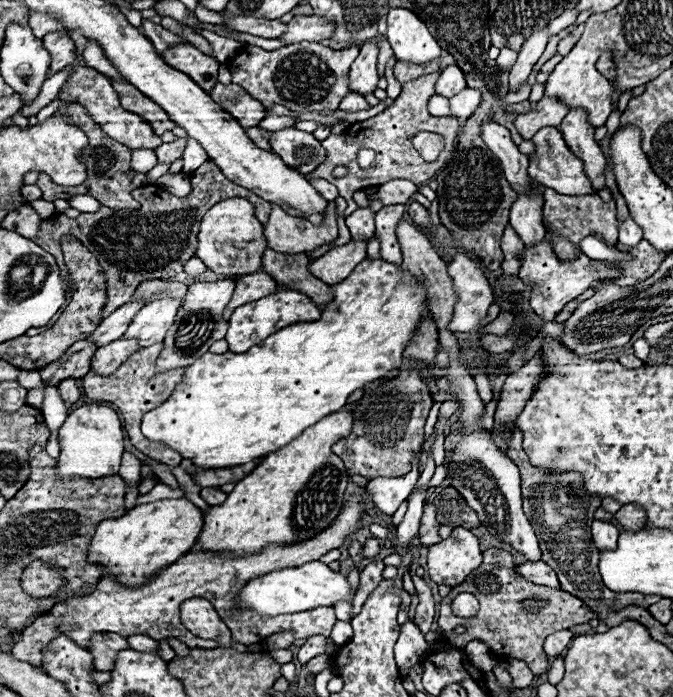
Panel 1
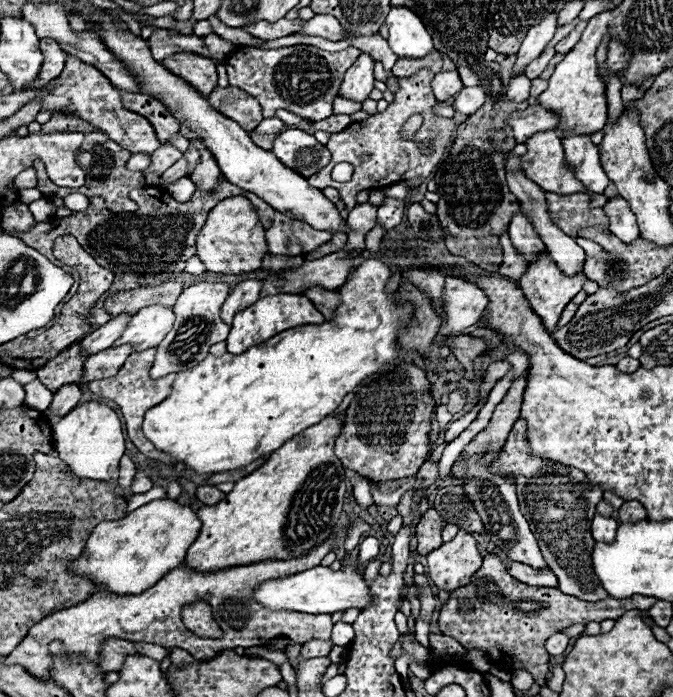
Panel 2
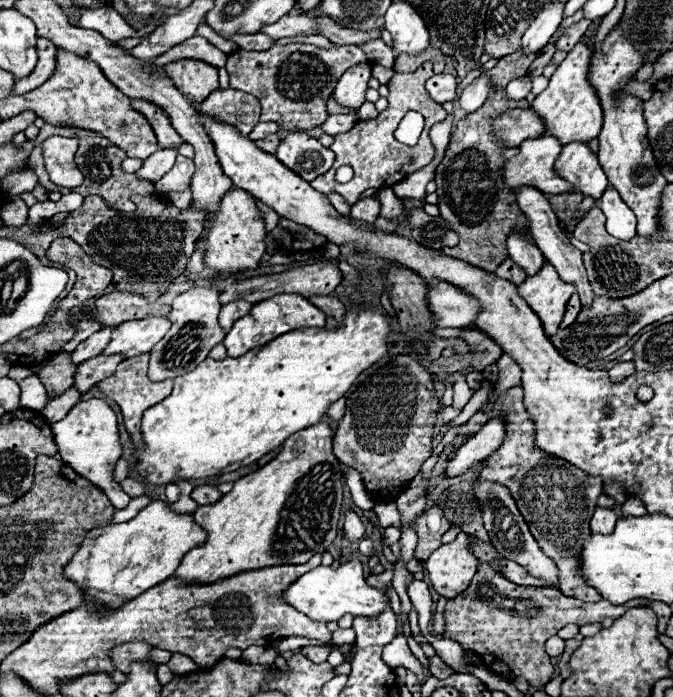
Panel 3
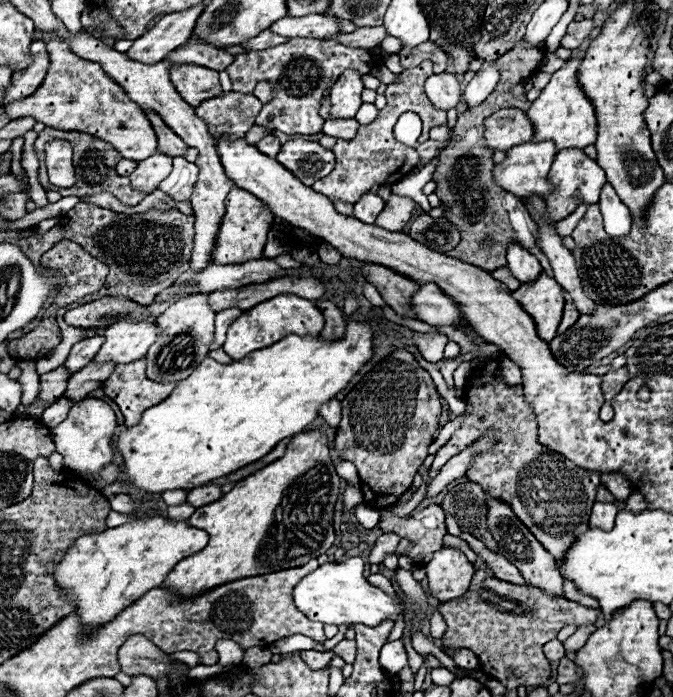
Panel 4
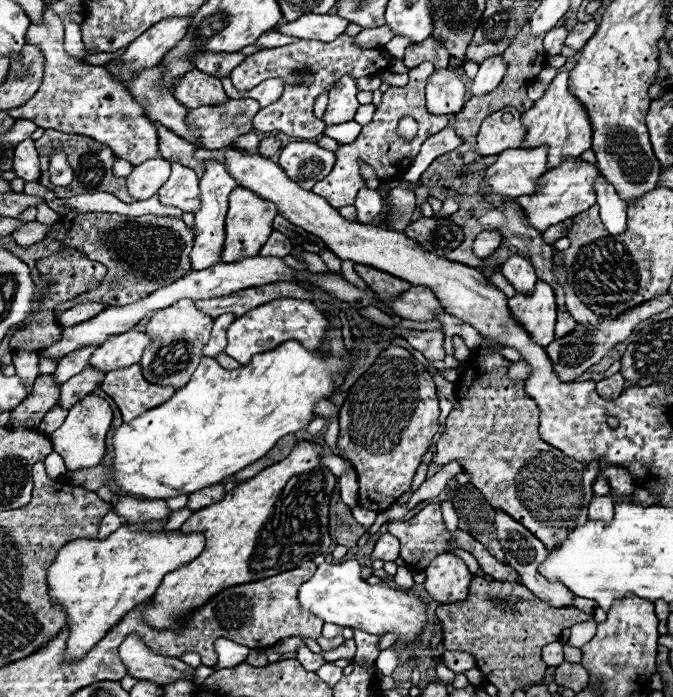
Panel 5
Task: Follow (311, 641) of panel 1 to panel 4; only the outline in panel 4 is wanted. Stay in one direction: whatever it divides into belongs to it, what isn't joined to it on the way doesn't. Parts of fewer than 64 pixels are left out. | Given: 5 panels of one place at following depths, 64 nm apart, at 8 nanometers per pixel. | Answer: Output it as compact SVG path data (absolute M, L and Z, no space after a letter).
M300 650L300 658L308 664L310 670L320 670L322 666L328 666L332 660L332 652L316 652L316 650Z

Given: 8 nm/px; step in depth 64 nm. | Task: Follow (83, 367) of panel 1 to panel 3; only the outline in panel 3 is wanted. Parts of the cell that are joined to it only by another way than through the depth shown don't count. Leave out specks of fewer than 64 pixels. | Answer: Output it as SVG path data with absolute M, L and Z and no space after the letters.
M60 354L52 364L48 364L42 372L38 372L38 378L42 380L48 398L56 398L64 390L68 390L74 382L76 366L70 362L70 354Z

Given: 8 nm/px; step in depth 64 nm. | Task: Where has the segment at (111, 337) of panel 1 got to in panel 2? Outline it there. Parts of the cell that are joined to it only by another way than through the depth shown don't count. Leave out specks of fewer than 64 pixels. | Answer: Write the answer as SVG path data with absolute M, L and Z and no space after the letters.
M126 314L106 322L102 328L98 328L96 332L92 332L90 336L86 336L82 342L80 342L80 352L86 354L86 356L92 356L92 354L98 354L106 348L112 346L112 342L120 336L120 332L124 330L124 326L128 324L128 318Z

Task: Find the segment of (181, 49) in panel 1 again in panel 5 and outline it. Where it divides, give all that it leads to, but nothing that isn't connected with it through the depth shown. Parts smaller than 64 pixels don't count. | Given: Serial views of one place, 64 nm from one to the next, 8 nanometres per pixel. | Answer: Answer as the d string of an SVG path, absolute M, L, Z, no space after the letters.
M192 70L178 80L174 98L188 110L200 106L220 106L228 100L222 90L222 82L208 74L200 74L198 70Z

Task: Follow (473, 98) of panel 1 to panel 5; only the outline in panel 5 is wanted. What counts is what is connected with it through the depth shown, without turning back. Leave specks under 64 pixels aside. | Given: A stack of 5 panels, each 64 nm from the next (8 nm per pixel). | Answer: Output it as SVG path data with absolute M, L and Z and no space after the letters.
M502 54L486 58L484 62L480 62L480 70L470 86L472 96L484 96L490 90L494 90L500 84L502 76L506 74L506 68L508 68L508 64L504 62Z

